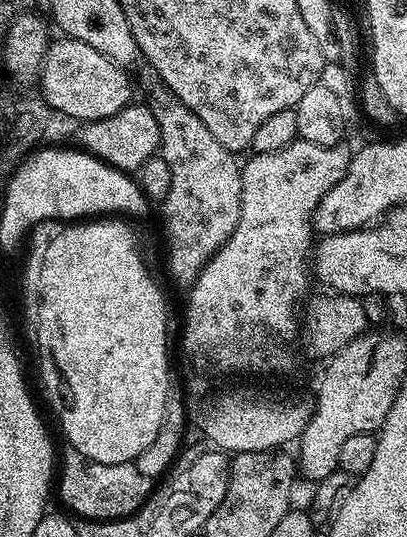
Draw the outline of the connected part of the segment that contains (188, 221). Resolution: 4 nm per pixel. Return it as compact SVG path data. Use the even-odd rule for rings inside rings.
M158 88L152 109L160 124L160 156L172 172L172 184L161 199L162 226L166 229L166 262L178 282L192 284L208 260L226 243L240 220L242 171L235 155L204 128L175 94Z

